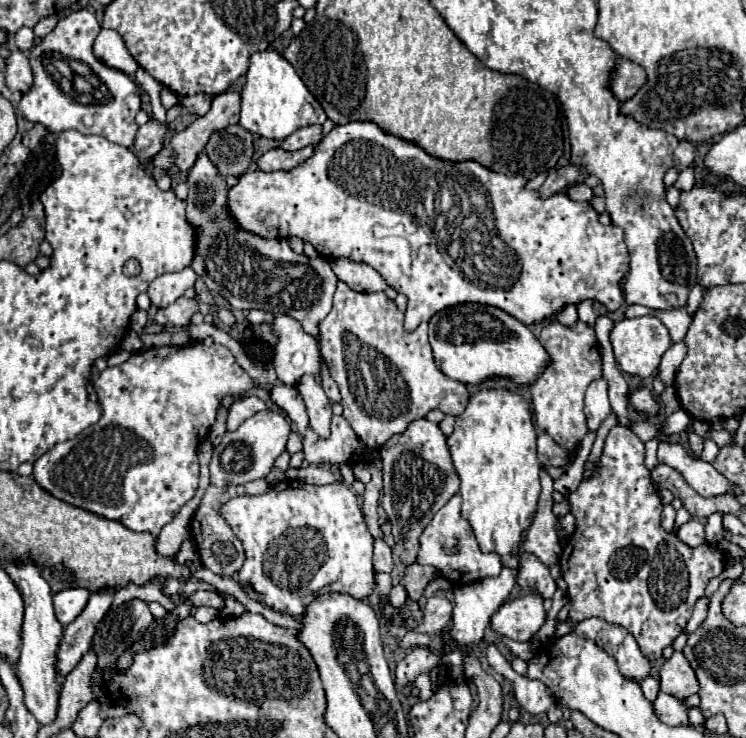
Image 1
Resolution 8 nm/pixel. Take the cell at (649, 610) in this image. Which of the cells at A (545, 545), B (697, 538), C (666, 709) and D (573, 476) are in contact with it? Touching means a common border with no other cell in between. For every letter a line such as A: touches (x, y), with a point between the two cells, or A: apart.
A: touches (560, 553)
B: touches (687, 543)
C: apart
D: touches (577, 488)

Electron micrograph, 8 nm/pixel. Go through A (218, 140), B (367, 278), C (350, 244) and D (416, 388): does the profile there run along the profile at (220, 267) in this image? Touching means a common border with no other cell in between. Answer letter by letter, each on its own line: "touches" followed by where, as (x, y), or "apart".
A: touches (214, 165)
B: touches (333, 271)
C: touches (247, 229)
D: touches (329, 310)

